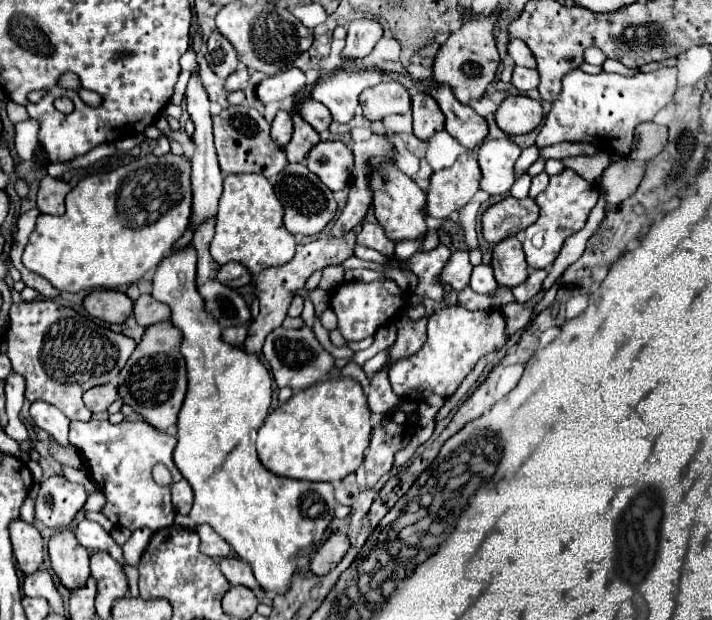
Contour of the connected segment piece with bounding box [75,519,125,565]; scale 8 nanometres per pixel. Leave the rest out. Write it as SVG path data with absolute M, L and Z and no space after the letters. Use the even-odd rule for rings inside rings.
M83 519L75 529L75 537L79 539L79 543L83 547L93 549L93 551L107 551L113 559L117 559L121 565L125 565L121 547L113 541L113 537L99 523Z

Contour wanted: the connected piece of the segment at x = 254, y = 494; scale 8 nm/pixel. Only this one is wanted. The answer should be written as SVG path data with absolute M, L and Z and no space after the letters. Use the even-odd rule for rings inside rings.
M191 243L183 249L175 249L157 265L151 281L151 297L169 305L169 321L183 333L179 351L185 357L189 385L177 421L179 433L177 447L173 451L173 463L181 471L183 479L189 481L195 493L195 503L189 515L175 517L175 525L185 529L195 529L195 525L201 523L211 525L235 549L239 559L251 565L255 579L267 593L285 593L297 569L297 551L303 551L315 541L321 541L329 521L333 519L337 505L333 497L333 485L279 477L259 461L255 451L255 437L271 405L271 373L257 355L251 355L245 349L229 345L221 339L221 327L209 311L205 313L205 301L197 291L195 261L197 253Z

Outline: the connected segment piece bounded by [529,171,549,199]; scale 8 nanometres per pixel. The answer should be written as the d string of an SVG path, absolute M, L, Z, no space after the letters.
M543 171L543 173L539 173L537 177L533 177L533 181L531 181L531 189L529 189L529 197L535 199L547 185L549 185L549 175Z

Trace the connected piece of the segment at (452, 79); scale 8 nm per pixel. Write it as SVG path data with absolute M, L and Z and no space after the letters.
M473 9L461 13L461 27L449 35L449 39L441 45L435 65L433 65L433 79L437 83L449 83L455 97L461 103L469 103L471 99L477 99L485 93L487 85L495 79L497 65L499 65L499 53L493 39L493 29L497 23L497 11L489 13L487 17L477 17Z

